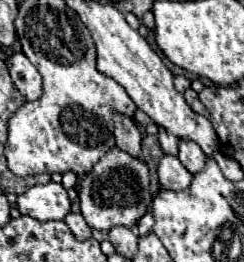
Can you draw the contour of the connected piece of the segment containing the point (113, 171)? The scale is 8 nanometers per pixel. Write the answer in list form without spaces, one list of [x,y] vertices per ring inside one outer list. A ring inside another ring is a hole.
[[[115,146],[83,176],[79,184],[79,200],[81,214],[91,228],[101,232],[109,232],[113,226],[131,228],[149,212],[153,200],[149,190],[149,166],[143,158],[135,158]]]

